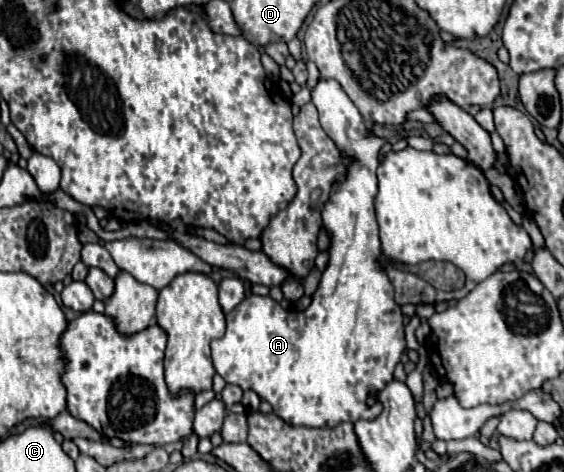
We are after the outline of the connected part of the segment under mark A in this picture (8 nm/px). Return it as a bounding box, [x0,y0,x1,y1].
[211,79,405,427]

